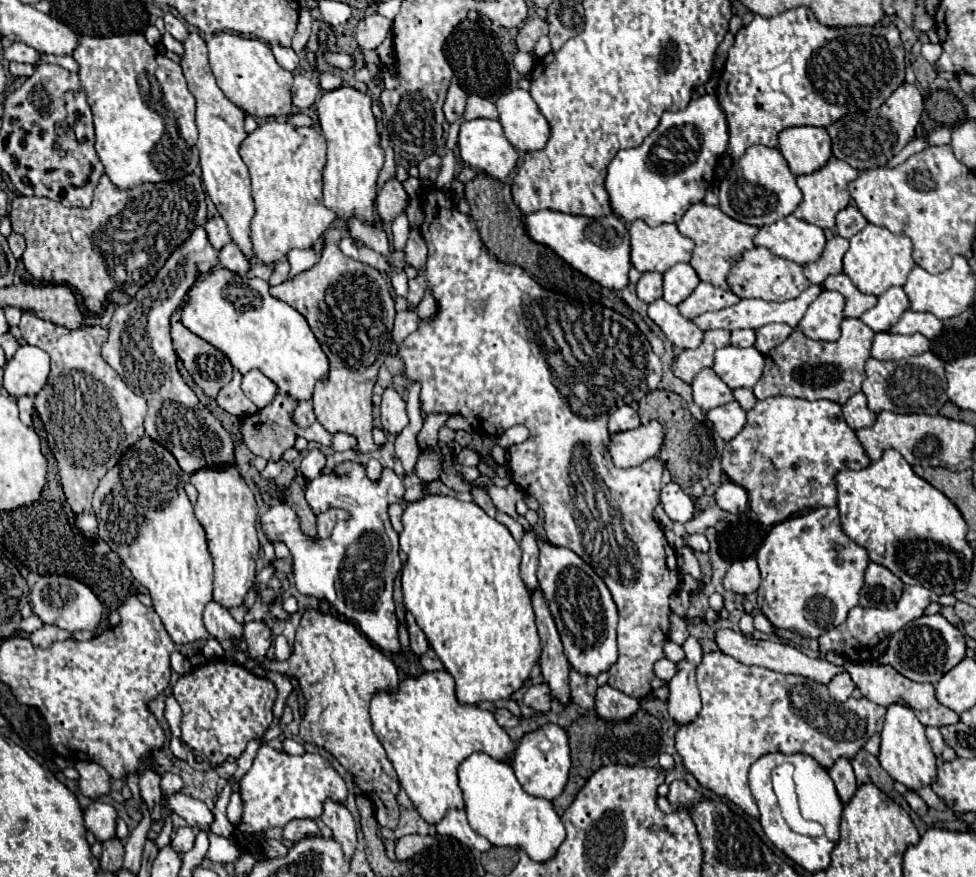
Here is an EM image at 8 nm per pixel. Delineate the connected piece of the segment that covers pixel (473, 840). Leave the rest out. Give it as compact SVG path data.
M450 808L450 810L444 814L444 818L442 818L438 824L434 824L434 828L436 828L438 834L442 834L442 836L452 836L452 838L460 840L462 844L466 844L466 846L470 846L470 848L476 848L476 850L480 850L480 852L486 852L486 850L492 846L484 836L476 834L476 832L470 828L470 824L468 824L468 820L466 820L466 814L464 814L460 808Z

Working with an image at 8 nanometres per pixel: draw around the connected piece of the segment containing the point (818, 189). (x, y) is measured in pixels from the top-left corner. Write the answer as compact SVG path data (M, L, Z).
M830 158L828 164L812 174L806 174L806 176L798 176L798 188L802 190L804 194L804 200L802 204L796 208L794 216L804 220L804 222L810 222L818 228L832 228L834 226L834 220L836 220L836 214L848 206L850 202L850 194L848 194L848 182L856 180L858 178L858 170L854 170L852 166L848 166L846 162L838 160L838 158Z

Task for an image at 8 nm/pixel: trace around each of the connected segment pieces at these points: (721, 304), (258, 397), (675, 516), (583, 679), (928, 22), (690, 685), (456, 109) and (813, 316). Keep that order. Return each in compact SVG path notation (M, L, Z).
M700 282L696 286L696 290L678 308L680 308L680 314L682 316L696 318L696 316L700 316L704 312L722 310L722 308L734 306L738 302L740 302L740 298L734 292L716 288L716 286L708 284L708 282Z
M250 370L242 378L242 390L258 408L264 408L274 400L278 386L270 378L266 378L260 370Z
M670 482L662 488L660 504L662 504L664 512L676 522L686 522L694 516L694 504L692 504L690 496L684 494L684 490L676 482Z
M570 670L570 696L572 702L576 702L578 706L592 710L594 708L594 694L596 694L596 678L594 676L586 676L580 674L576 670Z
M915 14L914 27L919 32L928 32L935 27L934 17L928 14Z
M688 636L682 644L684 660L680 660L676 666L674 678L668 682L670 696L668 696L668 710L670 716L676 720L676 724L688 724L696 712L700 712L700 694L696 686L696 666L702 660L702 648L700 642L694 636Z
M452 82L452 86L448 88L446 102L444 102L444 114L446 114L446 120L450 124L456 122L464 114L466 98L468 98L468 94L458 86L458 82Z
M824 290L808 308L798 328L806 338L834 342L840 338L840 322L844 318L844 296Z

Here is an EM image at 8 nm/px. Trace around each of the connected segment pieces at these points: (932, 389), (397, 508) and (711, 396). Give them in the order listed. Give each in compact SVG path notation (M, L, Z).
M932 352L898 362L870 358L866 362L866 380L862 384L862 392L866 394L868 408L872 412L888 410L896 414L938 414L940 408L948 402L944 362Z
M393 503L392 506L390 506L390 522L392 522L392 526L394 526L394 530L396 532L401 532L403 529L402 522L400 518L402 518L404 506L402 506L400 503Z
M704 368L702 372L698 372L696 380L692 382L692 388L694 402L706 412L734 400L732 390L718 378L718 374L712 368Z

